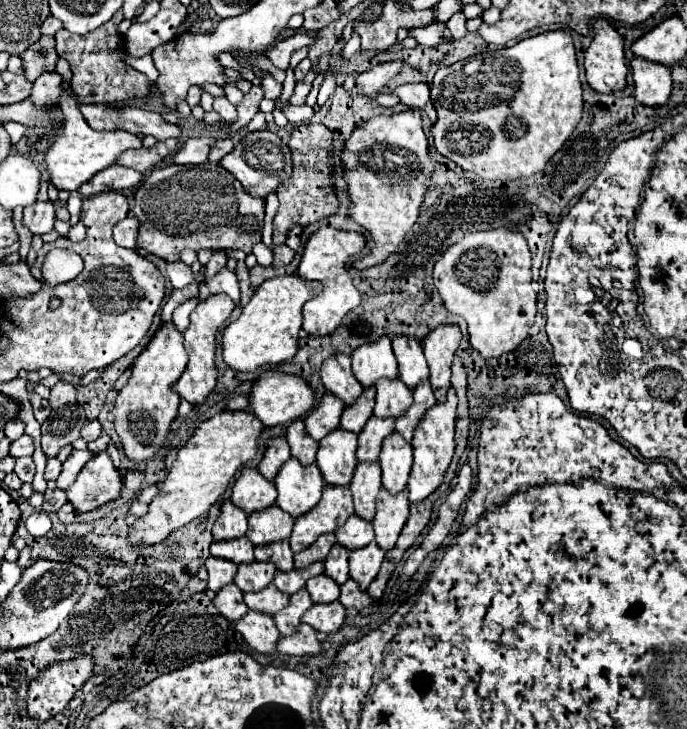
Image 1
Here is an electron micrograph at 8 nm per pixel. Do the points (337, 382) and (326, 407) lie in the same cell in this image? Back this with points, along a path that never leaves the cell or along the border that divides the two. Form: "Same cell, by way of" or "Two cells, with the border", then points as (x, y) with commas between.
Two cells, with the border (327, 392), (330, 392), (331, 394), (336, 395), (336, 397), (342, 399), (342, 401), (347, 406)

